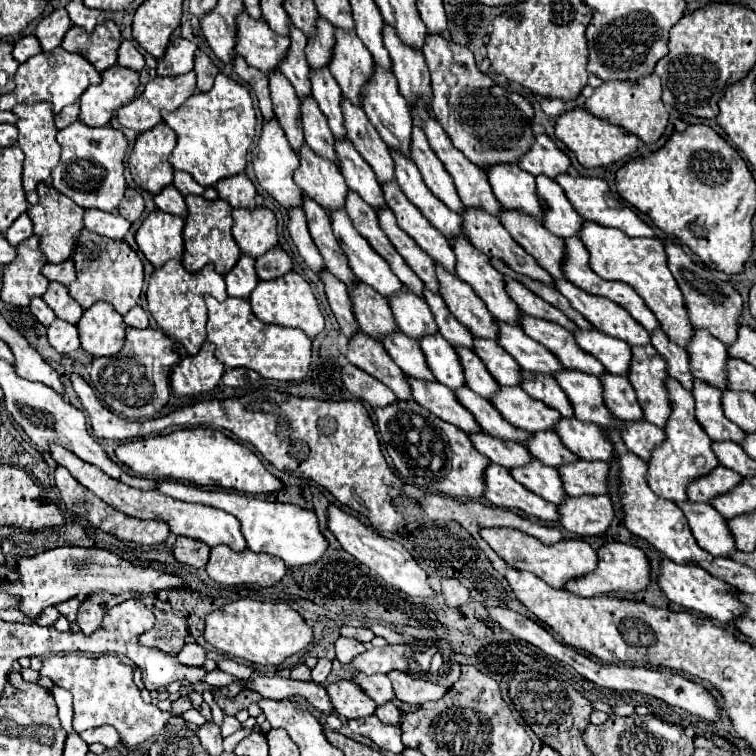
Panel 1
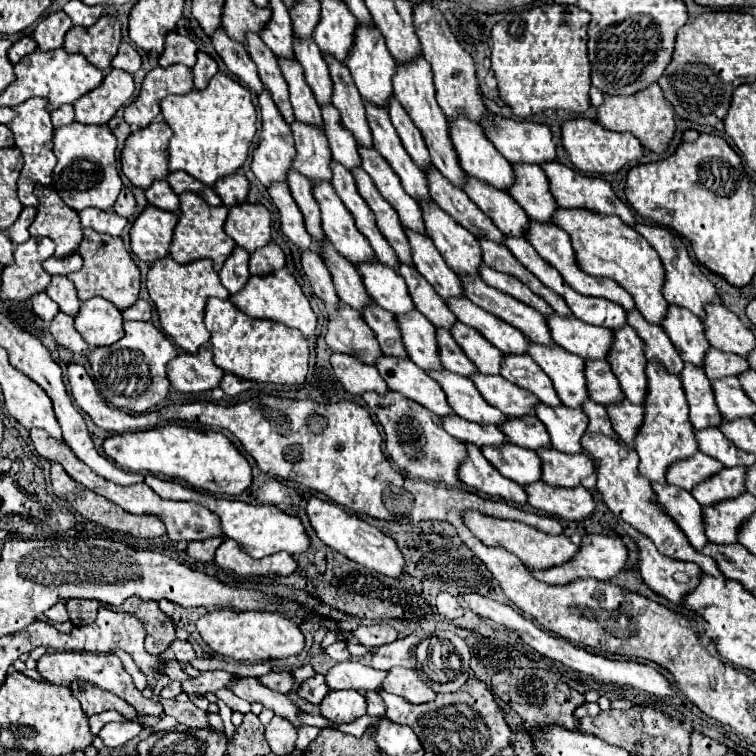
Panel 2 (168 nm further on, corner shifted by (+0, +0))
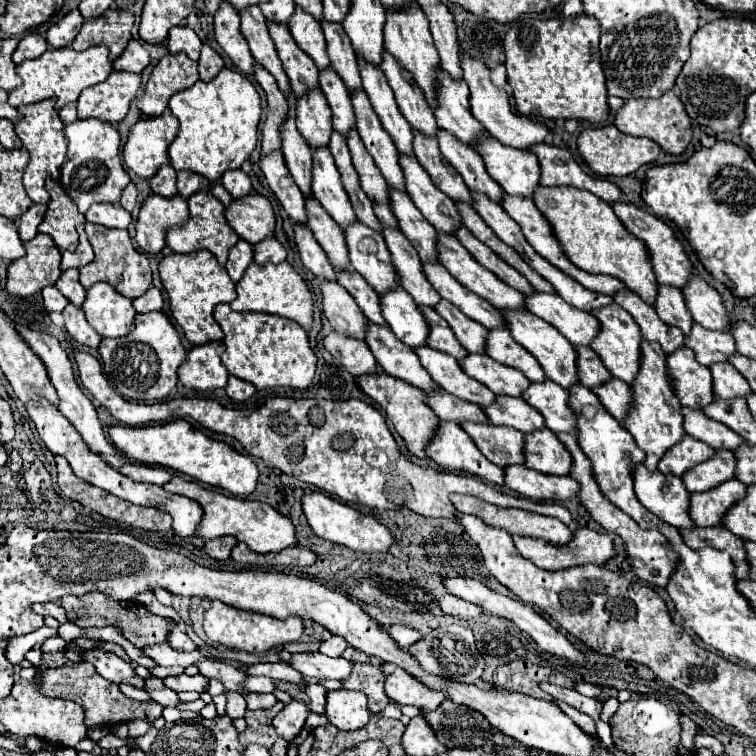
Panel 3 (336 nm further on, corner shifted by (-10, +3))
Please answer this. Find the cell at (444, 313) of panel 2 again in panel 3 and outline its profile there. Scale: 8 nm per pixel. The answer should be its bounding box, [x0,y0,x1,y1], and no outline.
[382,227,440,307]

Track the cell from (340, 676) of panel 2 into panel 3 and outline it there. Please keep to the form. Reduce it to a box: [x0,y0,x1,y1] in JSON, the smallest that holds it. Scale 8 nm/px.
[290,651,352,679]

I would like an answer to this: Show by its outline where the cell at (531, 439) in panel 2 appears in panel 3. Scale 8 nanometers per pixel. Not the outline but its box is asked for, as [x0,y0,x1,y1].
[484,397,544,433]

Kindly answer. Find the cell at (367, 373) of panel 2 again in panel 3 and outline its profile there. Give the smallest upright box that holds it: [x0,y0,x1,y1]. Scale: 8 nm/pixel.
[324,333,378,375]

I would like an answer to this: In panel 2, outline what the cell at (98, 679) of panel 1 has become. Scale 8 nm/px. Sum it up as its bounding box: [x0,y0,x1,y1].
[38,652,162,718]

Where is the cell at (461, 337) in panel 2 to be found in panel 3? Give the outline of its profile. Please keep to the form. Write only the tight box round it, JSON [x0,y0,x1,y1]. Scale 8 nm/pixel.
[434,299,488,353]

